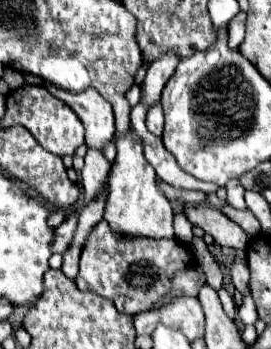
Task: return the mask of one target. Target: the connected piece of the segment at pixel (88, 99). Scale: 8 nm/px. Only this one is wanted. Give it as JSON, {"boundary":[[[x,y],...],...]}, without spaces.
{"boundary":[[[43,82],[43,86],[59,100],[69,104],[69,108],[79,116],[85,126],[85,142],[101,150],[109,140],[115,136],[115,120],[111,114],[111,106],[107,100],[97,94],[97,90],[83,90],[83,92],[67,92],[51,82]]]}

